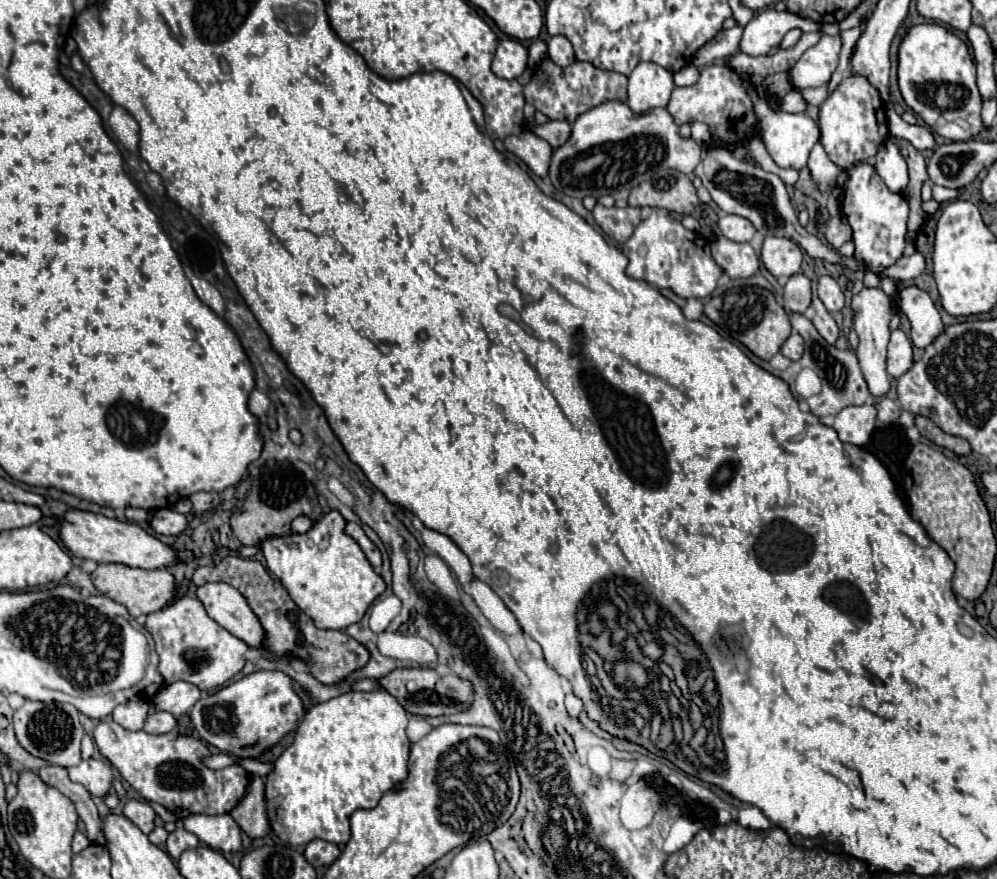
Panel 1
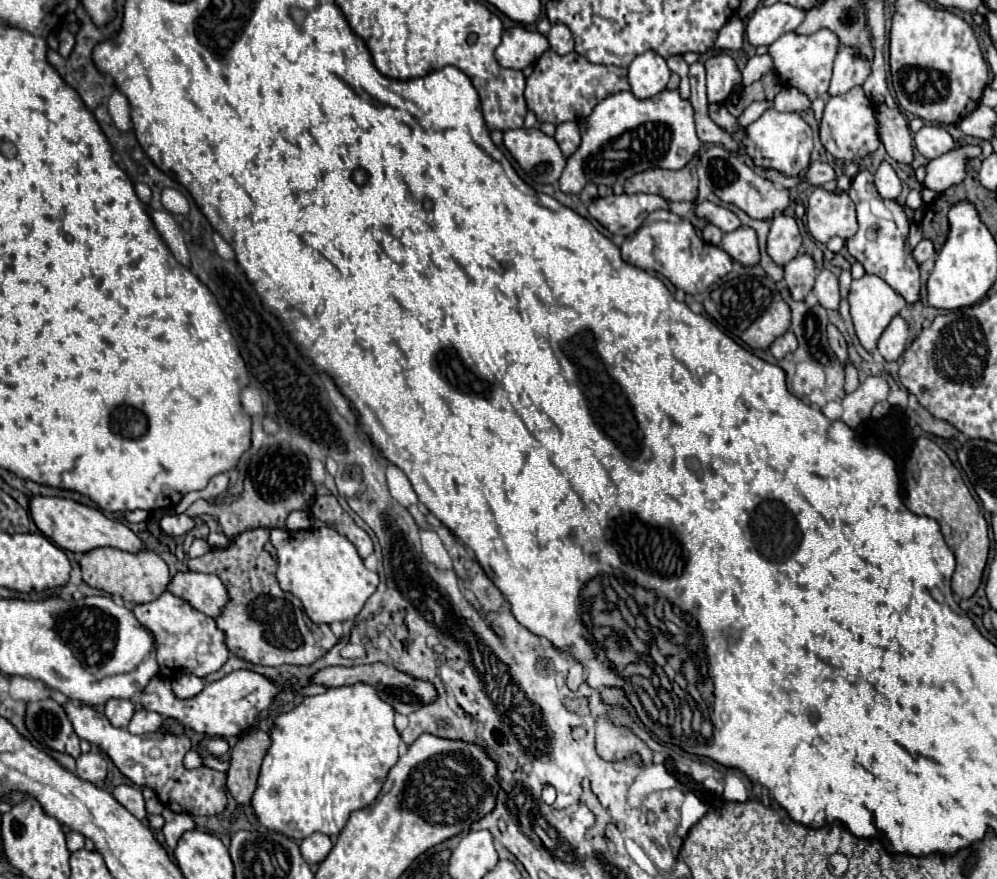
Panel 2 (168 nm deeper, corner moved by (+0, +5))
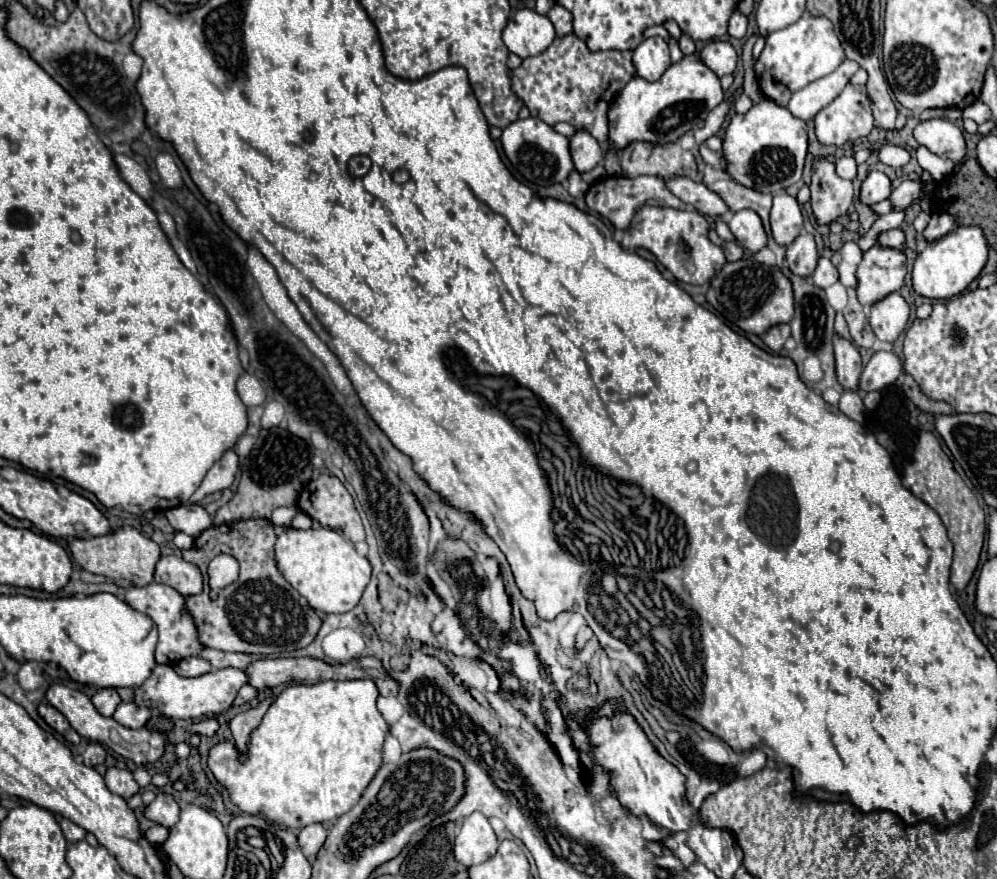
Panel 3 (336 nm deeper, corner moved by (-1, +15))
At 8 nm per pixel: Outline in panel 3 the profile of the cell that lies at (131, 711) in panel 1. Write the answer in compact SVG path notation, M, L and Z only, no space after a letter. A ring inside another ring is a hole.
M103 688L91 696L91 702L101 716L111 716L115 712L117 704L121 704L121 698L113 688Z

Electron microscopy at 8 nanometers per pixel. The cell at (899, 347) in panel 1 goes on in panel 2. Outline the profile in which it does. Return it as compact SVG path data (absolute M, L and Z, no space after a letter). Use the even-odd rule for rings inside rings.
M896 316L878 342L878 352L884 356L886 362L896 362L908 346L908 326L902 316Z

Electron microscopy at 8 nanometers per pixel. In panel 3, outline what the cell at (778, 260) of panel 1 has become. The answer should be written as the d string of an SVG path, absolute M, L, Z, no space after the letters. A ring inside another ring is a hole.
M781 192L773 196L771 208L771 232L777 244L789 246L803 228L803 214L795 196Z

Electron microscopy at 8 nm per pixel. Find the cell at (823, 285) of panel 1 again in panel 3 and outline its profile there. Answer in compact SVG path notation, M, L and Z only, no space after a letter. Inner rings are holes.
M819 258L817 268L813 272L813 284L819 288L827 288L831 284L835 284L839 280L837 276L837 268L831 264L831 260L827 258Z

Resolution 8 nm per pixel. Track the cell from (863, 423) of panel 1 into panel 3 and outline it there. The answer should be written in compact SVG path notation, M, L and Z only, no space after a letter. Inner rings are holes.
M879 350L871 356L867 366L863 368L861 374L861 392L873 392L873 390L883 390L885 386L893 384L897 376L903 372L901 358L895 352L885 352Z

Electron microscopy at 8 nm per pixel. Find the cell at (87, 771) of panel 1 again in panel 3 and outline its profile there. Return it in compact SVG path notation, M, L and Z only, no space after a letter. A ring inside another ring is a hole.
M91 742L85 752L83 752L83 764L85 766L97 766L97 764L103 764L105 762L105 748L97 742Z

